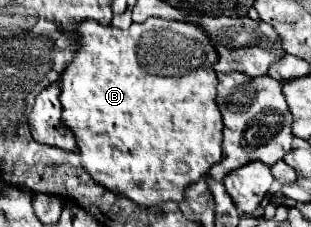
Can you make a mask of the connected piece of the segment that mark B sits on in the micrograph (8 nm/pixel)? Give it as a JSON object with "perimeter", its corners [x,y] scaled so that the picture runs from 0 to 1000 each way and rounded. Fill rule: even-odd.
{"perimeter":[[[476,79],[457,106],[424,106],[412,132],[379,132],[367,115],[322,115],[302,88],[270,88],[244,132],[257,150],[257,220],[244,229],[238,264],[212,291],[212,308],[206,308],[199,344],[193,344],[193,379],[199,379],[193,449],[199,449],[199,476],[206,476],[199,485],[199,529],[238,581],[238,599],[244,599],[251,670],[264,687],[264,731],[277,740],[277,758],[289,775],[302,775],[309,802],[322,802],[328,819],[341,819],[347,837],[360,837],[379,863],[418,872],[444,907],[482,907],[489,916],[489,907],[514,907],[527,890],[579,899],[598,828],[611,811],[624,811],[624,793],[656,784],[669,740],[688,731],[714,696],[714,661],[707,661],[707,626],[714,626],[714,511],[707,511],[701,467],[695,467],[688,300],[669,291],[669,264],[650,273],[637,256],[637,229],[695,229],[688,194],[675,185],[675,159],[637,106],[579,97],[579,88],[521,88],[521,79]],[[482,300],[553,300],[553,308],[572,308],[572,317],[553,317],[553,326],[579,326],[579,335],[514,335],[508,317],[482,326]]]}

